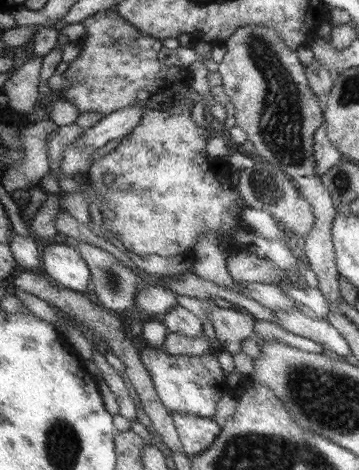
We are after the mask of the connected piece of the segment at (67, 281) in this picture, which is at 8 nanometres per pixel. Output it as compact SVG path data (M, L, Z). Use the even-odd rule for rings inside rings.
M63 243L48 245L42 252L42 264L54 280L67 289L84 292L91 272L81 254Z

